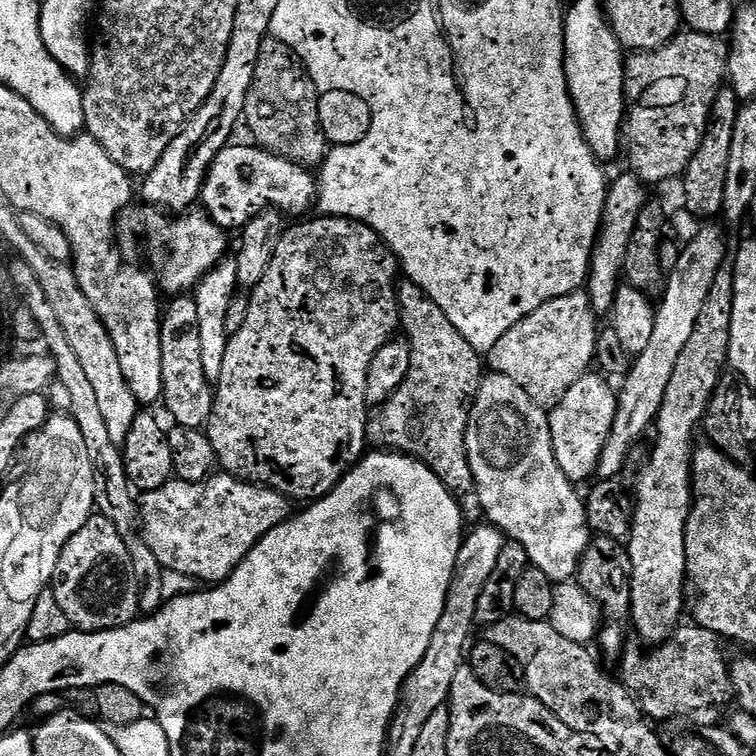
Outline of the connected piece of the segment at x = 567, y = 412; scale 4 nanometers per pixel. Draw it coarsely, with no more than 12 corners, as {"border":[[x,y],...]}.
{"border":[[578,378],[548,412],[554,458],[573,482],[596,476],[618,392]]}

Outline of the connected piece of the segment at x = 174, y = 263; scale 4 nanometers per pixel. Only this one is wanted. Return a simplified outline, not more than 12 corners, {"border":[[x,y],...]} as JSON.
{"border":[[140,206],[165,293],[191,293],[229,233],[203,211]]}

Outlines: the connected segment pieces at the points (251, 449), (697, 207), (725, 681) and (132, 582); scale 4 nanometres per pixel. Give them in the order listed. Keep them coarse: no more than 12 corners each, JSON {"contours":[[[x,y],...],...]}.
{"contours":[[[285,227],[228,338],[219,467],[292,502],[364,459],[402,269]],[[734,90],[714,98],[708,129],[682,177],[683,207],[723,213],[726,170],[740,108]],[[677,627],[629,647],[622,680],[649,721],[721,723],[725,641]],[[90,517],[51,587],[73,629],[141,615],[138,578],[114,522]]]}

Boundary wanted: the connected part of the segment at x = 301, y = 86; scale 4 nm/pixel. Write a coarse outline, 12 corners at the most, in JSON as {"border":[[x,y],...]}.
{"border":[[277,36],[258,53],[243,123],[261,148],[319,169],[320,92]]}

